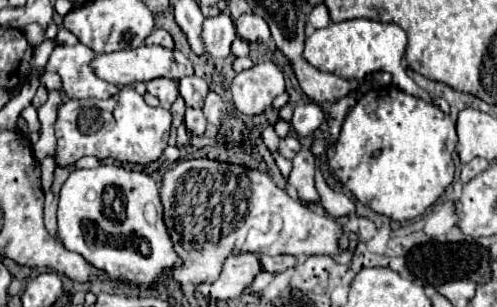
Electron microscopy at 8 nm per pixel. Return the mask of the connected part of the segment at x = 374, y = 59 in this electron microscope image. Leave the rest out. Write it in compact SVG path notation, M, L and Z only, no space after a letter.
M351 19L343 23L329 23L323 29L315 29L305 39L303 57L307 59L307 63L317 67L319 71L333 73L345 79L365 77L375 71L387 71L393 75L395 87L431 103L431 95L423 91L421 87L417 87L413 79L409 79L405 69L401 69L401 57L405 53L405 45L407 45L407 35L395 23L381 23L381 21L371 21L371 19Z

